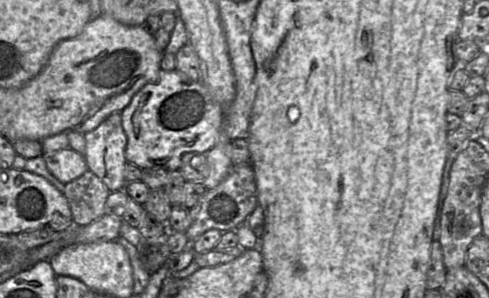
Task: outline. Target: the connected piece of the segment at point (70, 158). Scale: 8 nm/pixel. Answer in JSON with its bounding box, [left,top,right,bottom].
[42,148,88,184]

